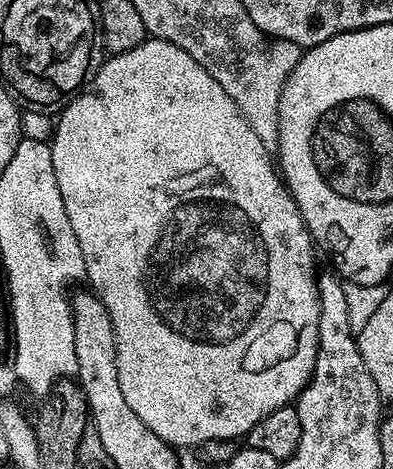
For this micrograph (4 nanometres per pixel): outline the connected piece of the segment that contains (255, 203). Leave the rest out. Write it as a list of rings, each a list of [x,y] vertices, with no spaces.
[[[147,38],[143,44],[132,50],[115,52],[109,58],[103,59],[102,69],[96,73],[94,80],[88,85],[86,91],[78,93],[75,100],[68,107],[62,109],[57,120],[58,129],[54,132],[54,140],[49,141],[52,150],[52,170],[56,170],[56,186],[60,186],[60,198],[64,202],[68,222],[72,222],[72,230],[76,230],[76,242],[80,242],[80,254],[84,254],[85,279],[90,280],[91,285],[89,284],[89,287],[94,295],[100,298],[100,302],[104,302],[104,310],[108,310],[108,318],[112,318],[112,330],[114,331],[116,350],[118,351],[116,362],[118,363],[120,390],[124,394],[124,402],[128,402],[128,406],[132,406],[132,410],[139,416],[140,422],[144,422],[144,426],[148,426],[148,430],[152,430],[152,434],[156,434],[156,438],[164,438],[164,442],[175,449],[183,450],[182,448],[190,447],[190,449],[193,449],[212,438],[238,440],[245,437],[246,433],[252,430],[252,426],[256,426],[256,422],[260,422],[260,418],[268,418],[268,414],[272,414],[272,410],[277,408],[293,405],[299,394],[306,388],[306,383],[310,380],[311,374],[314,373],[316,358],[318,357],[320,294],[318,293],[319,273],[314,272],[316,245],[314,237],[306,228],[306,223],[296,206],[296,202],[290,197],[290,192],[285,186],[275,161],[272,159],[272,153],[266,149],[264,142],[260,142],[256,130],[252,130],[252,126],[248,126],[248,122],[244,122],[244,114],[240,114],[236,102],[232,102],[232,98],[228,98],[224,86],[220,86],[220,82],[216,82],[216,78],[212,78],[212,74],[208,74],[208,70],[204,70],[204,66],[200,66],[200,62],[196,62],[196,58],[192,58],[192,54],[184,54],[184,50],[180,50],[180,46],[172,46],[172,42]]]

